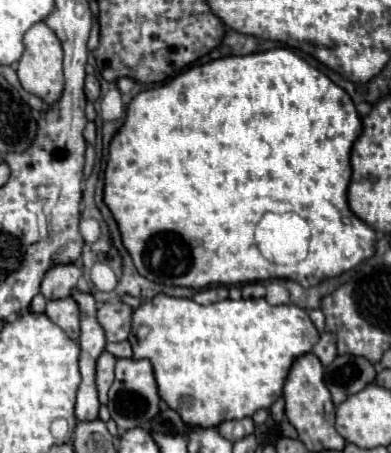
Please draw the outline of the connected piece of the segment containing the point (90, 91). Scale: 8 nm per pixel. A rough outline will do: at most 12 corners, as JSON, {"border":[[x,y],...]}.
{"border":[[86,76],[84,94],[90,102],[100,96],[96,76]]}

